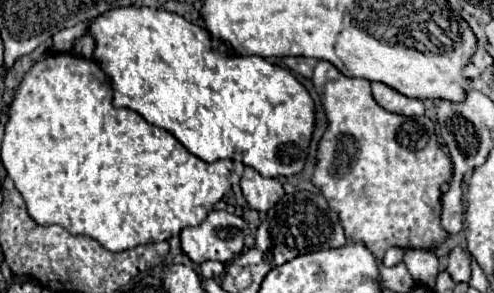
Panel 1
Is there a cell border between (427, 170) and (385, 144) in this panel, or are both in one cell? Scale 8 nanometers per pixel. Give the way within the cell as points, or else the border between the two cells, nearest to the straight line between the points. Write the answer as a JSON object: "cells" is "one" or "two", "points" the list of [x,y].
{"cells":"one","points":[[412,177]]}

